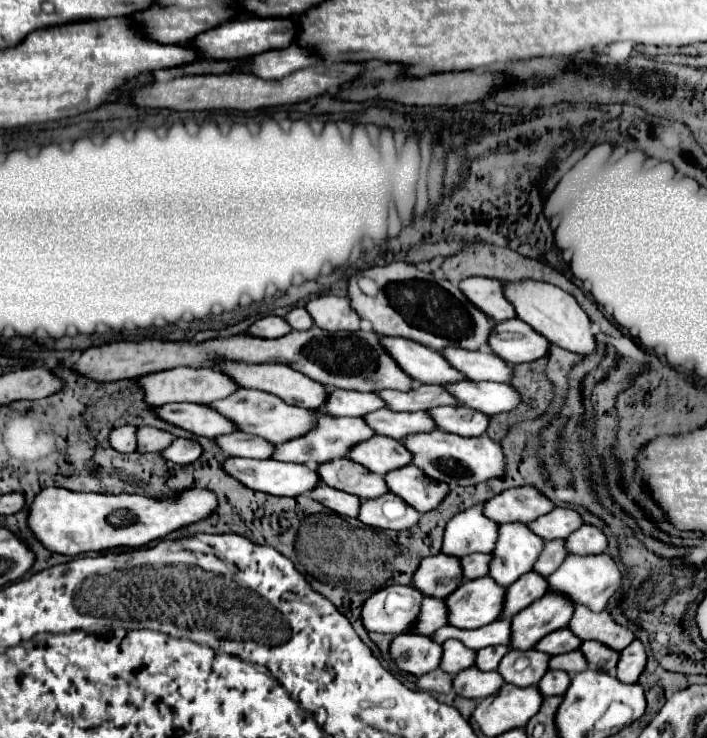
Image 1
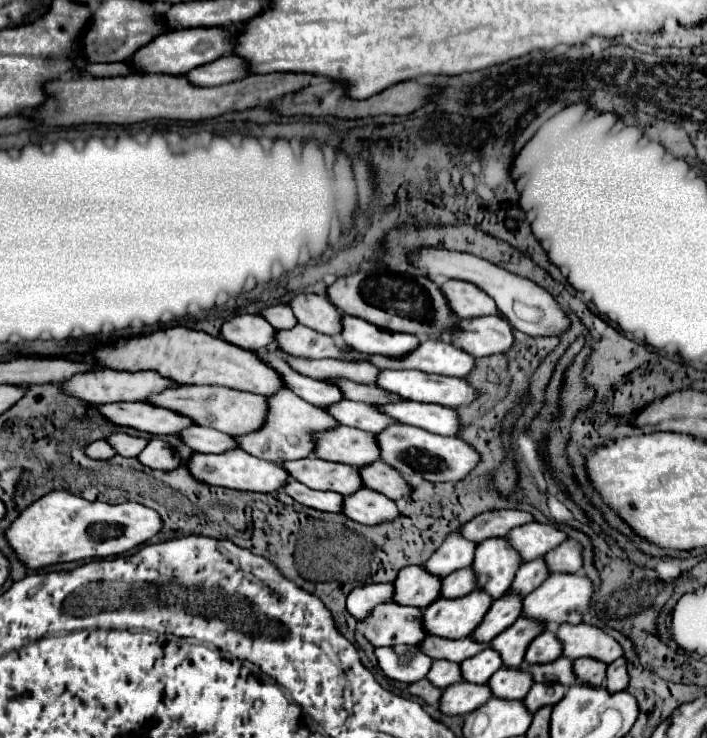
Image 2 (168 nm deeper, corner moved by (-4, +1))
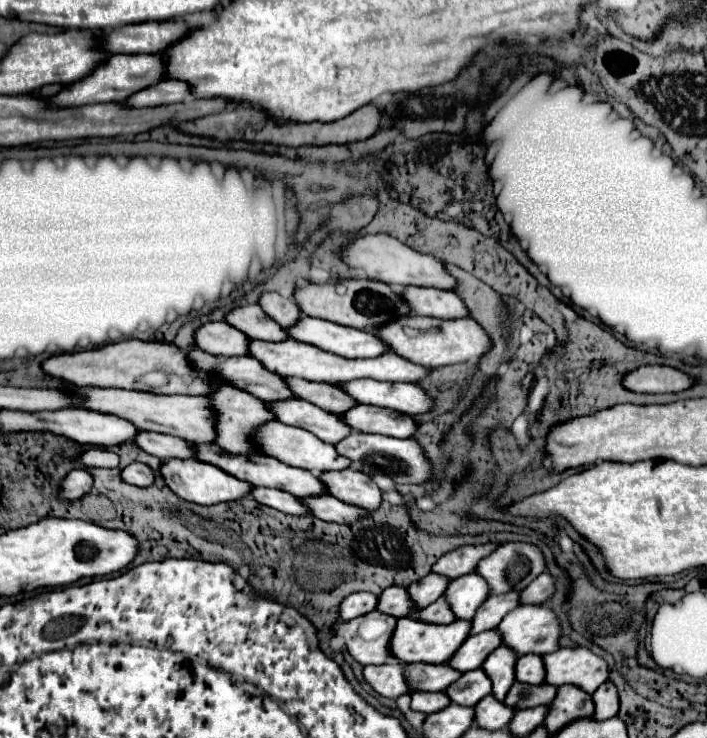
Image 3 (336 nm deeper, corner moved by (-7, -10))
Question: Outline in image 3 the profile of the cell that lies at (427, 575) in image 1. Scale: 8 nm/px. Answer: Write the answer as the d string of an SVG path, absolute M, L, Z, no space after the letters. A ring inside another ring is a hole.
M388 587L386 591L382 591L382 595L378 595L378 607L376 609L386 613L386 615L394 615L398 619L414 615L412 601L410 601L404 587Z

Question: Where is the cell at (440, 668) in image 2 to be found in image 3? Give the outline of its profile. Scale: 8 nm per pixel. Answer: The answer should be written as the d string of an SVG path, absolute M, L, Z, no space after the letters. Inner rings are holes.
M414 691L412 693L412 703L410 707L414 711L420 711L424 715L430 715L430 713L436 713L436 711L442 711L444 707L450 705L450 699L444 691L438 691L438 693L424 693L424 691Z

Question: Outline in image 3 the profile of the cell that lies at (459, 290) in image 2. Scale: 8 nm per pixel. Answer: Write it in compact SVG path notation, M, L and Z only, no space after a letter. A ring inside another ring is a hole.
M404 287L402 299L410 303L410 311L414 311L414 315L428 315L428 317L440 317L440 319L468 317L466 305L458 299L454 291Z

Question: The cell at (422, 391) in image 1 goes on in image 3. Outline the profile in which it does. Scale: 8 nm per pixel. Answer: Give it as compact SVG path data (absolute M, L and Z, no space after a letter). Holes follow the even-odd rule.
M286 377L286 385L290 387L290 391L294 391L294 395L298 399L314 403L316 407L336 413L336 415L358 405L350 395L346 395L342 389L338 389L336 385L330 385L330 383L314 383L314 381L306 381L306 379L288 379Z

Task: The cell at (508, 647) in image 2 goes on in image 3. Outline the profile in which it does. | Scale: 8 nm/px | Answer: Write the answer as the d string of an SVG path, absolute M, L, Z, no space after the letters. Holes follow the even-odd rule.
M502 645L496 651L492 651L488 659L482 663L482 671L486 671L486 675L490 675L490 681L492 681L492 695L498 701L504 701L508 687L516 681L514 665L516 665L514 653Z

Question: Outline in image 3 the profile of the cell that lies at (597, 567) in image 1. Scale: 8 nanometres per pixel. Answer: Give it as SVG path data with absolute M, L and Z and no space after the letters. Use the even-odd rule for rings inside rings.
M520 605L514 611L510 611L502 623L496 627L498 633L502 635L502 645L510 647L516 657L534 653L534 655L546 655L558 649L558 639L560 639L560 623L552 609L544 605Z

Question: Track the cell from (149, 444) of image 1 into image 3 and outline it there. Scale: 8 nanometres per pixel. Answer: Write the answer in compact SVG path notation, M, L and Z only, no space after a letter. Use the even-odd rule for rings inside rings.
M92 447L88 451L82 451L76 457L76 461L82 467L104 467L104 469L118 467L118 455L114 455L110 451L104 451L104 449L98 449L98 447Z

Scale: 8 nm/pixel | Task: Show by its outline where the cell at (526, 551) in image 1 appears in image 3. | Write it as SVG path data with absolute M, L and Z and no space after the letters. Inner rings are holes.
M476 573L462 575L448 583L444 595L456 619L470 619L488 597L486 581Z

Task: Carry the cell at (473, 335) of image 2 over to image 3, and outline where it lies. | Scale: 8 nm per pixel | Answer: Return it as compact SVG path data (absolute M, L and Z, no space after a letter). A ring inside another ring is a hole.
M410 315L410 319L396 319L396 323L388 323L386 327L382 327L382 331L374 331L374 335L378 335L378 339L384 339L382 343L390 347L390 353L398 353L404 359L410 359L412 363L424 367L476 361L490 347L488 335L474 319L430 319Z

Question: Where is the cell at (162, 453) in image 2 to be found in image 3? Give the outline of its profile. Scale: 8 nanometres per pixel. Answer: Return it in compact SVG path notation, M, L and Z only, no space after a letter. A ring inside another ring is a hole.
M130 463L128 467L124 467L120 471L120 475L122 475L122 479L126 483L132 483L136 487L146 487L146 485L150 485L154 481L152 469L148 465L144 465L144 463Z

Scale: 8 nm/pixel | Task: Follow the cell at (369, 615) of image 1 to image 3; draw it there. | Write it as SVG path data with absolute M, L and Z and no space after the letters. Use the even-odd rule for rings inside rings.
M350 593L350 595L346 595L346 599L342 599L342 607L338 609L340 619L342 621L350 621L354 617L366 615L366 613L376 609L376 603L378 603L376 595L370 595L370 593Z

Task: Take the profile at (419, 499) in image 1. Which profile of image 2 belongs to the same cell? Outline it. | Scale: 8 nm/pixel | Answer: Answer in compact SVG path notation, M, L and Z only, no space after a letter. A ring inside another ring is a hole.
M381 460L361 468L359 472L367 488L383 492L387 498L395 502L403 500L403 496L407 496L407 492L411 492L413 488L403 476L399 476L399 472L395 472L395 468L391 468L389 464L383 464Z

